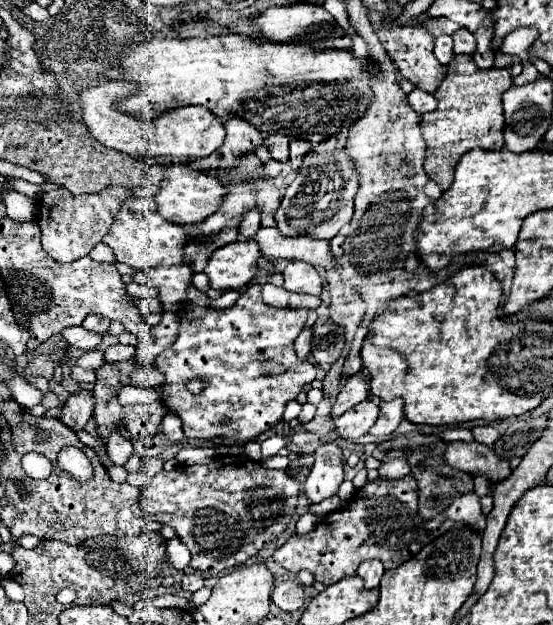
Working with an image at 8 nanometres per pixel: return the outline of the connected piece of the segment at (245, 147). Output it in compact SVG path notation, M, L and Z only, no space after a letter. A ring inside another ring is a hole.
M229 116L227 120L221 120L221 124L227 132L221 148L203 160L189 162L191 168L231 168L237 156L241 156L243 152L253 152L263 142L263 134L253 124L247 124L247 120L239 120L239 116Z

